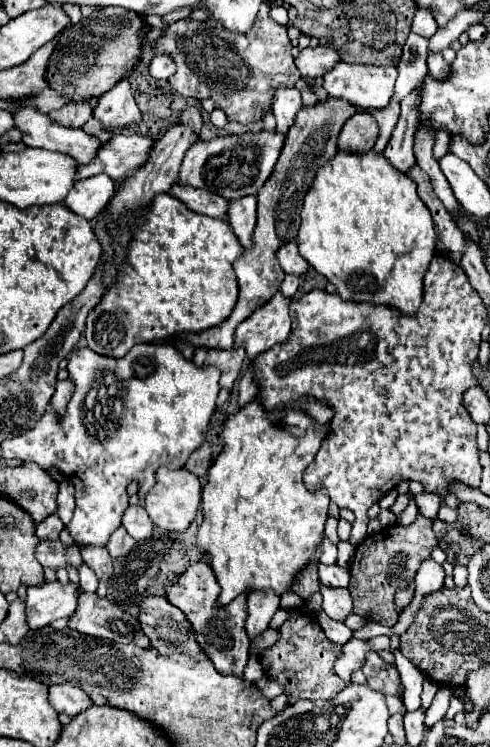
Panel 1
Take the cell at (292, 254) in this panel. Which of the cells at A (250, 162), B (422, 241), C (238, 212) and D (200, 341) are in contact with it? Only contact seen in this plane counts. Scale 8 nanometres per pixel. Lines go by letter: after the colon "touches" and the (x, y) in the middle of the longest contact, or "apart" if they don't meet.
A: apart
B: touches (302, 255)
C: apart
D: touches (277, 256)

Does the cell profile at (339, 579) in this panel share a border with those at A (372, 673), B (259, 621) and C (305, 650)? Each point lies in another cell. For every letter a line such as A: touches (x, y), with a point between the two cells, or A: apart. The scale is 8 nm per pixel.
A: apart
B: apart
C: apart

